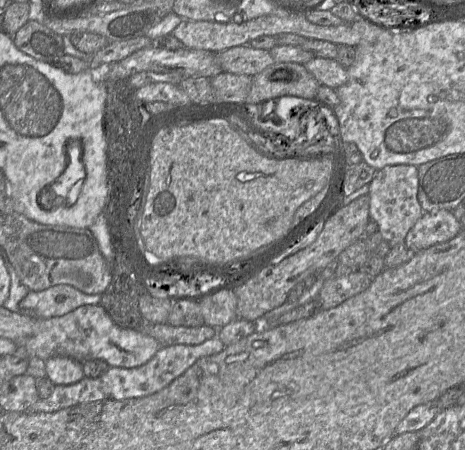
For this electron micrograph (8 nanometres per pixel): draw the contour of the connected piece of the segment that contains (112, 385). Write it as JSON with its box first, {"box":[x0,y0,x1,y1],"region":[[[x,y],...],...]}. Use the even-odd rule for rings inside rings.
{"box":[27,336,225,412],"region":[[[217,336],[197,345],[177,344],[161,346],[148,362],[139,367],[109,367],[108,370],[99,377],[89,378],[84,376],[84,378],[74,384],[55,385],[52,393],[48,397],[43,399],[39,398],[27,411],[55,412],[63,408],[84,403],[104,400],[126,400],[149,396],[167,387],[198,359],[218,354],[224,348],[225,345]]]}

